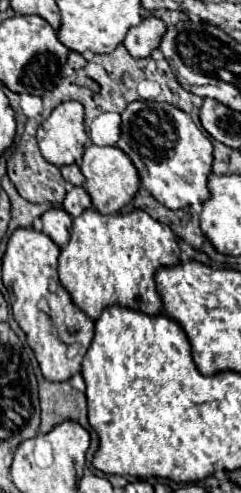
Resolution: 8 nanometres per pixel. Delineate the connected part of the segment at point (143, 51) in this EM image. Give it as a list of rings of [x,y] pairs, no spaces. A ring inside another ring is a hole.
[[[150,16],[144,18],[136,28],[130,28],[122,44],[134,58],[148,58],[150,52],[160,46],[164,32],[166,32],[166,24],[160,18]]]

